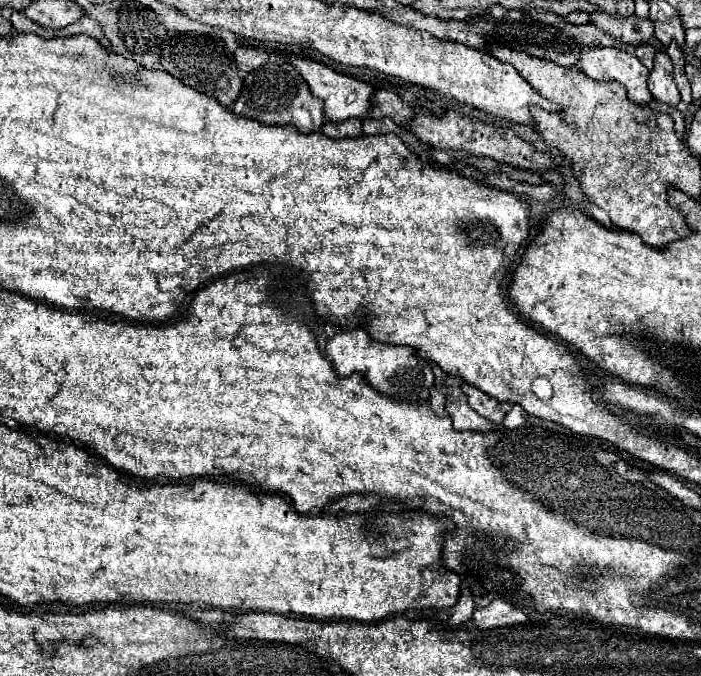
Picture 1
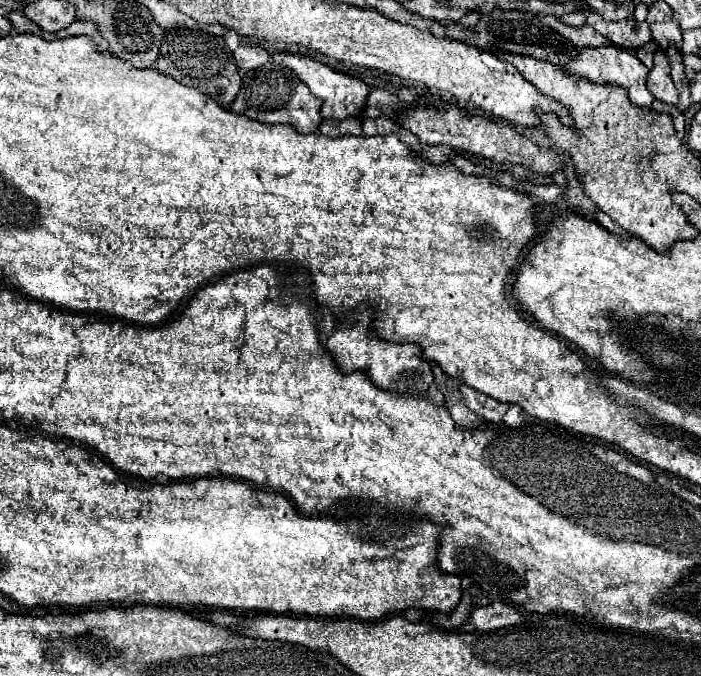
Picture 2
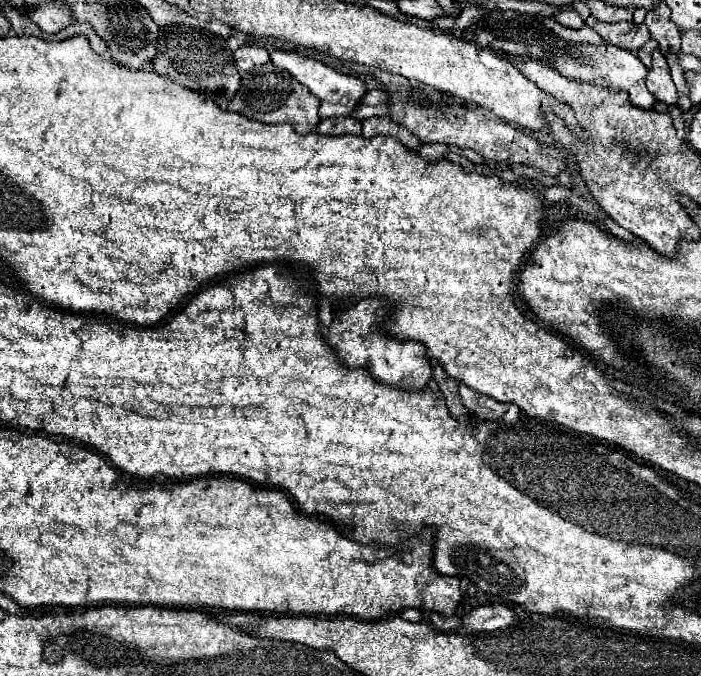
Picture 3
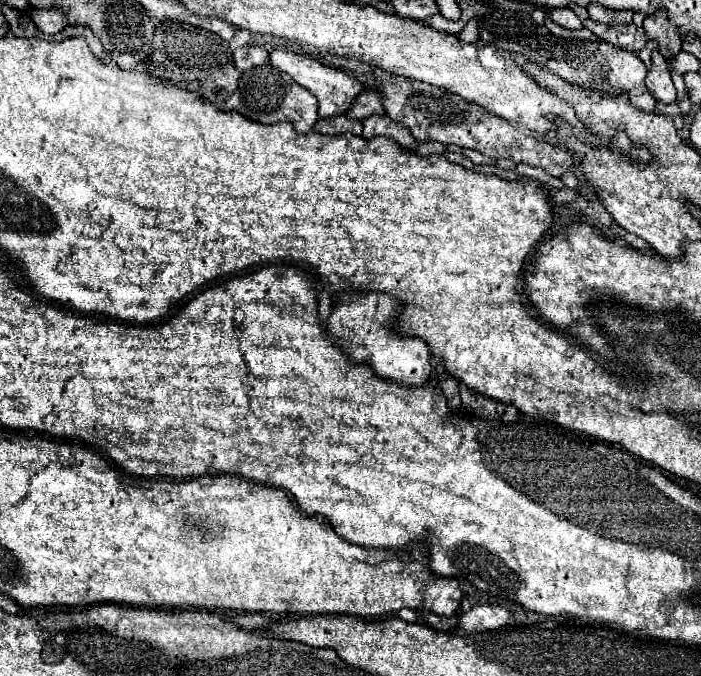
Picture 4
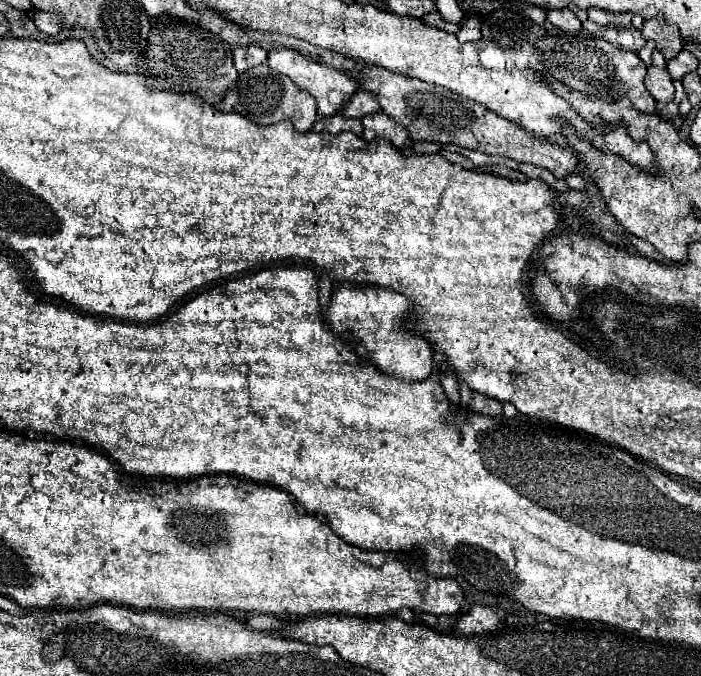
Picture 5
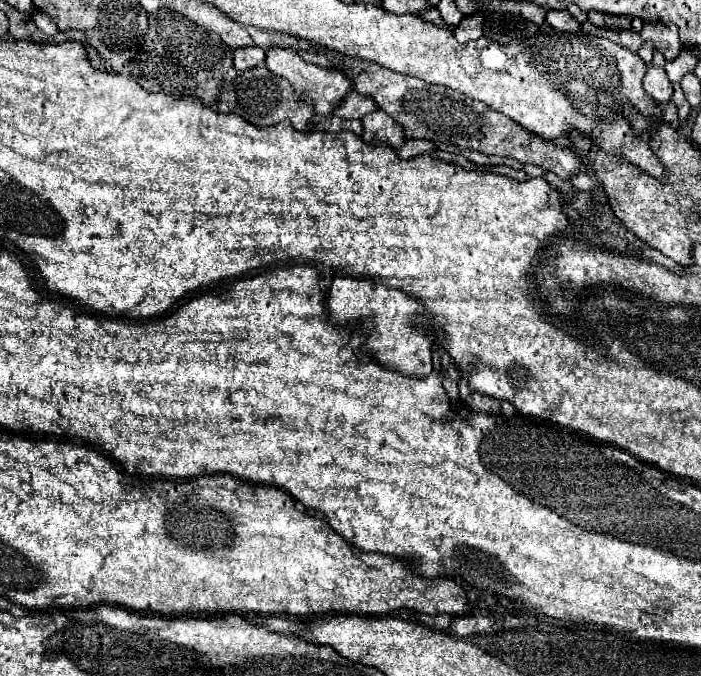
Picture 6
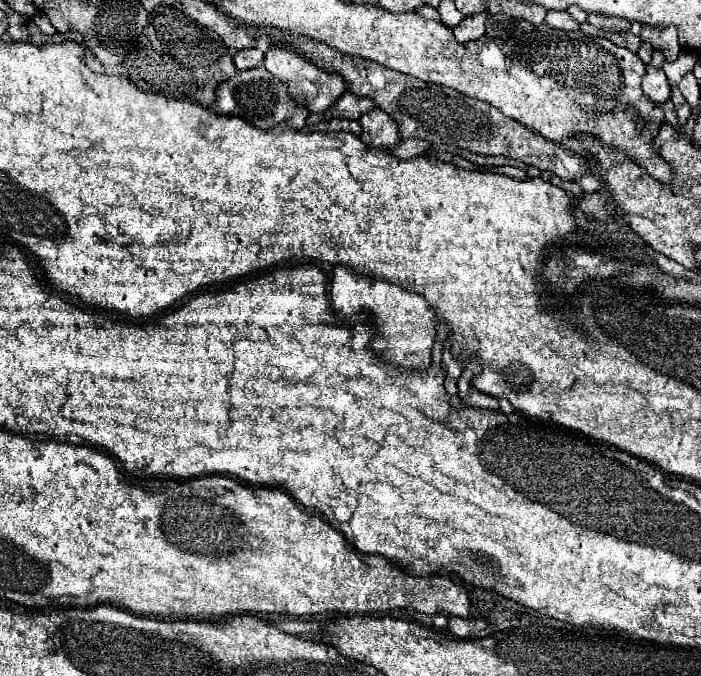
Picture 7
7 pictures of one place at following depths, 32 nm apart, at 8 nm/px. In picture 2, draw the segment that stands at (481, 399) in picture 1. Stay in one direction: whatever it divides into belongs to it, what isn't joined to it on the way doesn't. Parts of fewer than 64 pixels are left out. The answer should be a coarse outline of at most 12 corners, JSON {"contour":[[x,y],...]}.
{"contour":[[470,386],[460,392],[466,406],[486,422],[500,422],[510,404],[502,404]]}

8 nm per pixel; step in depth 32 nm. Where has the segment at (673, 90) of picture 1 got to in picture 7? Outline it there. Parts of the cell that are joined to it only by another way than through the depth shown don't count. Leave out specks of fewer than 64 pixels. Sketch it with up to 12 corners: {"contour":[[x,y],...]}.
{"contour":[[654,50],[642,80],[644,94],[656,104],[670,98],[662,52]]}

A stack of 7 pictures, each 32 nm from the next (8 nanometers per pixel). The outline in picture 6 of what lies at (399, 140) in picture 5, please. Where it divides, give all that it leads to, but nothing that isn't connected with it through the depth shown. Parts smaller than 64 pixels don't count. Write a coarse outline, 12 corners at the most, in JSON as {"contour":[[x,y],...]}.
{"contour":[[384,110],[362,118],[366,144],[400,148],[402,126]]}

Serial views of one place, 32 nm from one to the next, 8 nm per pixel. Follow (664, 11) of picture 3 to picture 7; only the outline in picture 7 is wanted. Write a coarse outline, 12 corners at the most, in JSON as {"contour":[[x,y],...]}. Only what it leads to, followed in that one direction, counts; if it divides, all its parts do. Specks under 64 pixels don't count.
{"contour":[[644,26],[640,38],[668,62],[680,54],[674,26]]}

